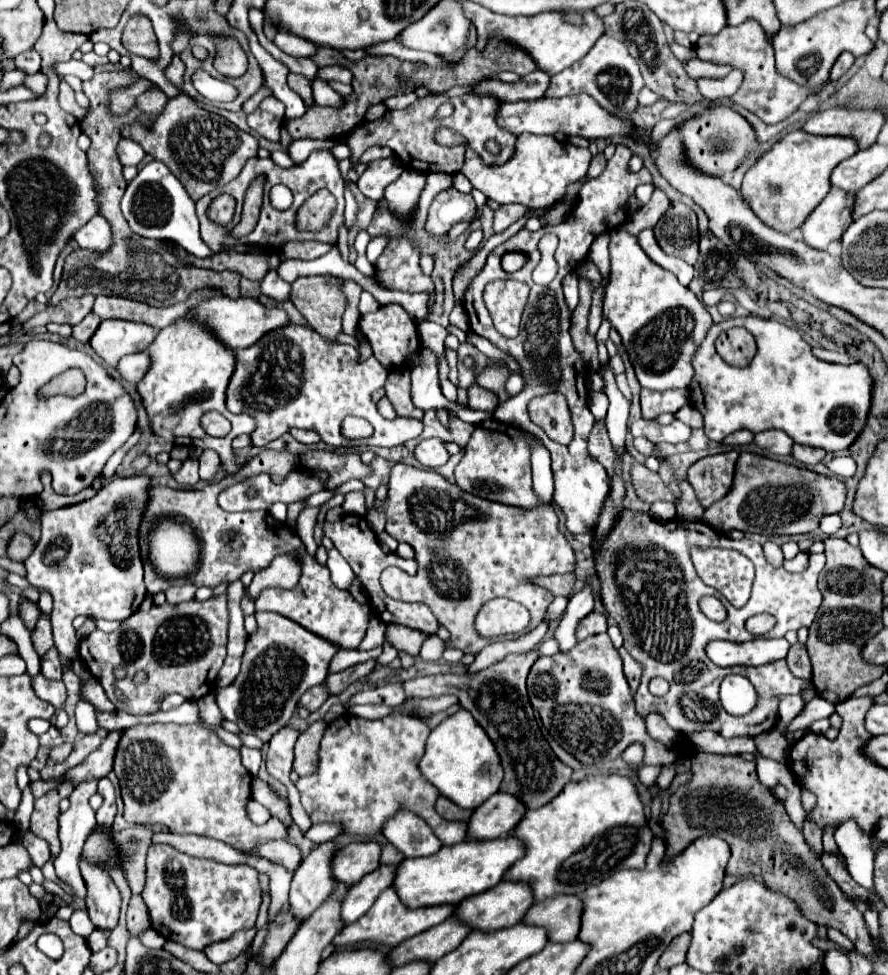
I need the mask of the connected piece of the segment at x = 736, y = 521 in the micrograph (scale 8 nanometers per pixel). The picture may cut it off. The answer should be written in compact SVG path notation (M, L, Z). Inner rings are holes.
M741 452L735 466L735 480L723 500L717 500L703 514L703 522L717 532L753 532L763 536L807 534L819 528L821 516L843 510L847 498L845 484L839 478L815 474L807 468L769 460L759 454Z

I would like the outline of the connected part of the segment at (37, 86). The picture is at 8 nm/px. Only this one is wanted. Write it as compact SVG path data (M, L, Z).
M37 72L37 76L27 76L27 80L25 80L25 84L29 84L29 88L33 88L37 94L41 94L41 92L45 92L47 88L47 76L43 74L43 72Z

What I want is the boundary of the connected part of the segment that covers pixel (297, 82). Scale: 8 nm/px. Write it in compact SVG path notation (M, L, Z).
M289 74L289 76L287 76L287 82L289 82L289 86L305 100L307 108L315 105L313 98L311 98L311 80L307 80L307 78L299 76L299 74Z

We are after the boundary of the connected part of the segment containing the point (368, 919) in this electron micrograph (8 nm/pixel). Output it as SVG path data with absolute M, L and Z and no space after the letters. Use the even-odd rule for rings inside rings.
M387 888L385 892L381 892L381 896L377 898L377 902L369 908L369 912L365 916L361 916L359 920L347 924L333 940L335 946L349 946L349 944L357 944L357 942L375 942L375 944L387 944L387 946L397 946L403 940L429 930L431 926L437 926L439 922L443 922L445 918L451 916L451 912L455 910L453 904L439 904L433 908L407 908L395 888Z

